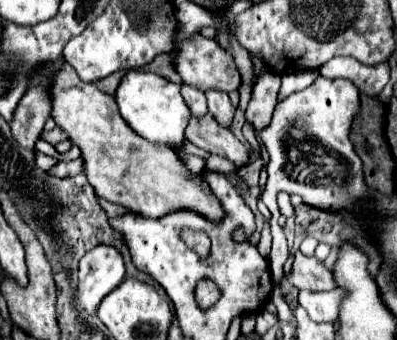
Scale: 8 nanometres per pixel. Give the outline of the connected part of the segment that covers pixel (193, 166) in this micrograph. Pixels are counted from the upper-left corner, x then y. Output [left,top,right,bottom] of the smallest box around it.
[116,71,206,173]

